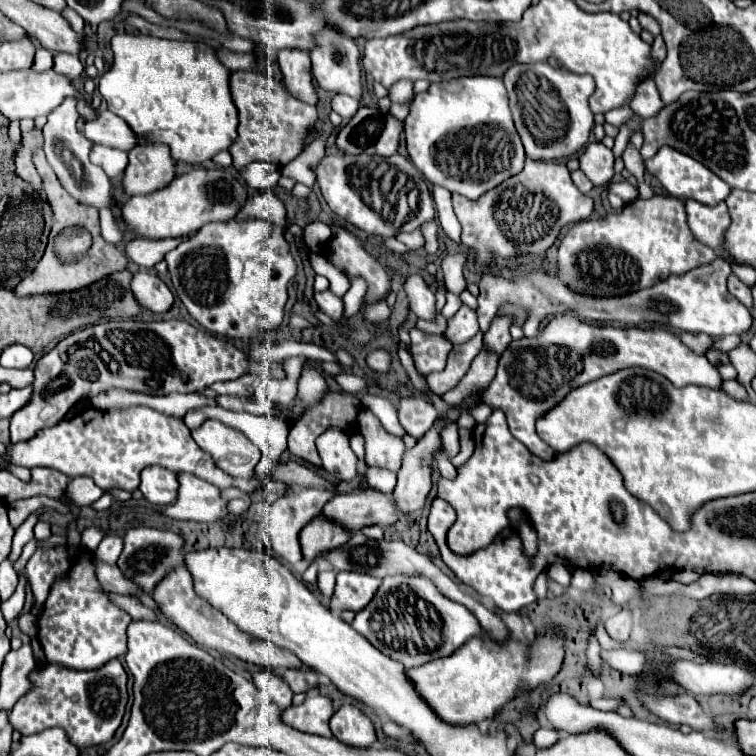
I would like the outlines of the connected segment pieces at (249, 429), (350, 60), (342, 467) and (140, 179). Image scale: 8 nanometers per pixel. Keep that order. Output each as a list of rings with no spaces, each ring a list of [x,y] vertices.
[[[211,407],[211,409],[203,409],[203,413],[189,413],[183,419],[183,423],[189,429],[197,429],[205,419],[211,417],[241,429],[261,451],[283,453],[287,449],[289,425],[283,425],[283,421],[275,421],[273,417],[235,413],[235,411],[225,411],[221,407]]]
[[[321,33],[319,49],[311,53],[313,77],[319,87],[351,97],[361,97],[361,65],[355,41],[339,33]]]
[[[327,427],[319,439],[317,449],[323,461],[323,469],[333,477],[351,481],[357,477],[357,457],[349,445],[349,435],[339,427]]]
[[[139,145],[129,151],[129,165],[121,187],[127,195],[149,195],[171,183],[175,163],[167,145]]]

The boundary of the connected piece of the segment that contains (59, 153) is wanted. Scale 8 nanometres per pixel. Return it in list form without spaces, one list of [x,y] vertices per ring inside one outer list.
[[[65,97],[65,101],[61,105],[57,105],[49,115],[47,115],[47,123],[43,127],[43,151],[47,155],[49,165],[53,167],[53,171],[57,173],[61,185],[81,203],[87,205],[95,205],[97,209],[103,205],[109,205],[111,199],[111,181],[109,177],[103,173],[103,169],[99,169],[97,165],[93,165],[89,161],[89,149],[91,149],[91,141],[87,141],[81,133],[77,133],[77,99],[75,97]]]

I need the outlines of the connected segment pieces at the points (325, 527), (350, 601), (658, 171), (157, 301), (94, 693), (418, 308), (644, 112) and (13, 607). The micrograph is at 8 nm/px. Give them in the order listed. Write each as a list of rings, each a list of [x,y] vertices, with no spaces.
[[[319,517],[303,527],[299,533],[299,545],[303,557],[311,563],[323,553],[335,551],[349,541],[349,533],[343,527],[335,527],[329,521],[319,521]]]
[[[353,571],[337,573],[337,587],[331,599],[331,609],[341,609],[341,611],[349,609],[355,613],[361,611],[373,599],[379,585],[381,579],[371,577],[367,573],[353,573]]]
[[[671,147],[659,149],[659,153],[653,159],[645,161],[645,167],[659,179],[659,183],[667,189],[667,193],[677,199],[693,199],[703,205],[715,207],[721,201],[725,201],[727,195],[731,193],[731,187],[723,179],[719,179],[711,169],[707,169],[703,163],[699,163],[699,161],[671,149]]]
[[[149,271],[135,273],[131,281],[131,291],[135,301],[151,313],[167,313],[173,305],[173,295],[169,287],[155,273]]]
[[[113,659],[95,671],[69,671],[47,663],[33,673],[33,691],[15,703],[9,713],[11,725],[23,735],[39,733],[47,727],[61,727],[67,731],[73,745],[91,747],[107,743],[121,725],[127,705],[127,673],[123,665]]]
[[[419,273],[407,275],[405,293],[409,297],[409,309],[419,319],[433,319],[435,317],[435,295]]]
[[[645,79],[637,91],[635,91],[635,97],[631,99],[629,103],[633,107],[633,111],[641,117],[653,117],[661,107],[663,107],[663,101],[657,93],[657,87],[653,83],[653,79]]]
[[[19,571],[19,585],[17,585],[17,591],[1,603],[1,611],[5,615],[5,621],[11,623],[19,613],[21,613],[21,607],[23,607],[23,601],[25,601],[25,587],[27,587],[27,577],[25,577],[25,571]]]

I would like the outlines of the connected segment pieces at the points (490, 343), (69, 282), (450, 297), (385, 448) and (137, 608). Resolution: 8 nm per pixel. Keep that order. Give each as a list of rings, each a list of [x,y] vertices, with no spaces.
[[[497,315],[497,317],[493,319],[489,331],[485,333],[483,343],[485,343],[487,347],[491,347],[495,353],[501,355],[503,349],[511,343],[511,339],[509,339],[509,327],[511,327],[513,323],[515,323],[513,317],[501,317],[501,315]]]
[[[91,211],[91,235],[93,235],[93,245],[87,251],[87,255],[81,261],[75,261],[71,265],[63,265],[57,257],[41,257],[41,261],[37,263],[37,267],[31,271],[31,275],[27,275],[25,279],[21,279],[21,283],[15,287],[15,295],[17,297],[33,297],[33,295],[59,295],[59,293],[69,293],[69,291],[77,291],[83,289],[111,273],[123,271],[127,267],[127,257],[123,251],[115,249],[111,243],[105,243],[101,239],[101,231],[99,231],[99,217],[95,215],[95,211]]]
[[[447,291],[447,303],[445,303],[445,307],[443,307],[443,317],[453,317],[457,311],[459,311],[459,307],[461,307],[463,303],[461,303],[461,299],[459,299],[459,295],[455,295],[455,293],[451,293],[451,291]]]
[[[369,409],[359,411],[357,429],[365,437],[367,467],[383,467],[389,471],[397,471],[401,467],[405,453],[405,445],[401,437],[387,433],[379,423],[379,419]]]
[[[107,593],[111,603],[115,603],[119,609],[123,609],[125,613],[129,613],[133,619],[155,619],[155,611],[145,607],[143,603],[139,603],[139,599],[133,599],[133,597],[123,597],[123,595],[117,595],[117,593]]]

